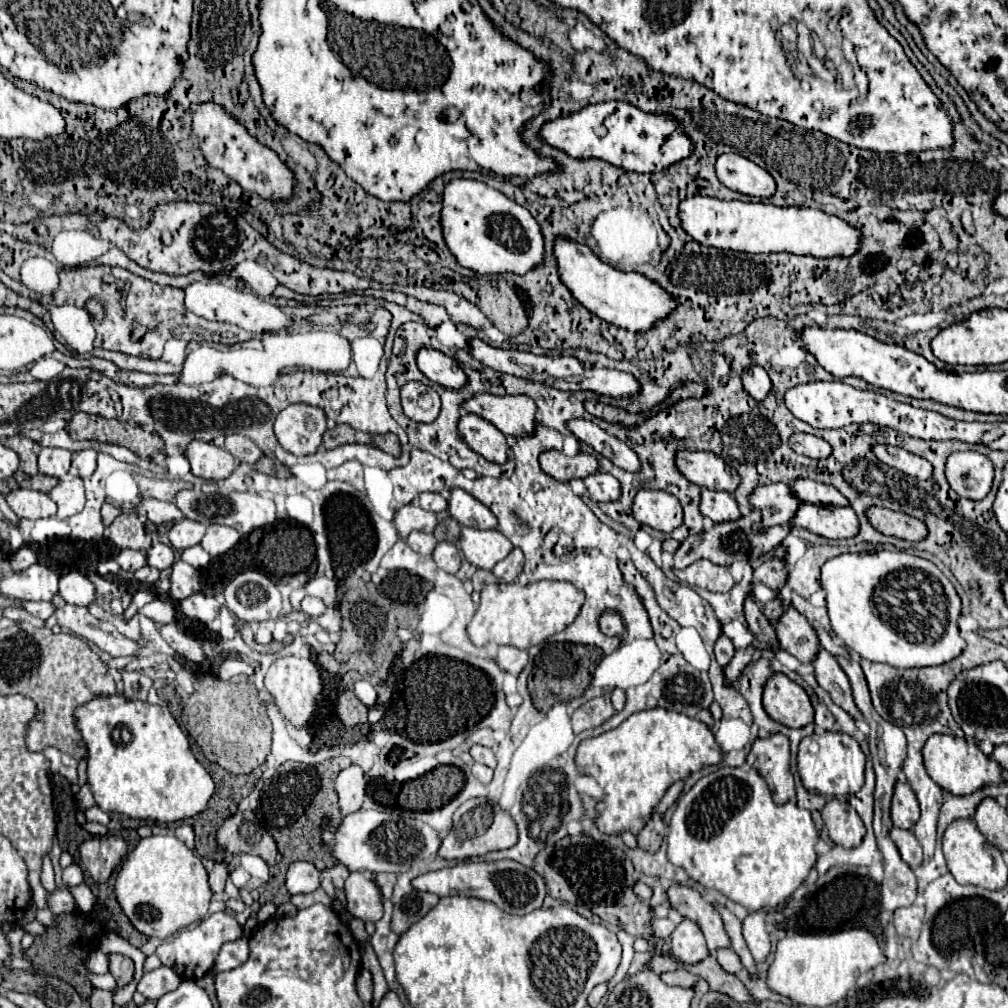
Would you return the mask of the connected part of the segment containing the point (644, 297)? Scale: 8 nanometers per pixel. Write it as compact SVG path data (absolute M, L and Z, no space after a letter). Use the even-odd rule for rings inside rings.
M560 238L554 244L554 254L558 260L560 278L572 296L588 308L598 318L630 332L646 332L656 326L656 322L668 318L676 308L676 296L668 294L660 284L638 272L620 272L610 264L602 262L588 246L578 244L568 238Z

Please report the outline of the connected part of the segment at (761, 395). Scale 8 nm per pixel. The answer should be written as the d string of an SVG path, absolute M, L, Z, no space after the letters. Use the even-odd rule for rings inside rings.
M750 366L744 370L742 374L742 382L744 382L744 388L746 392L756 400L764 400L768 396L768 392L772 390L772 382L766 374L766 370L762 366Z

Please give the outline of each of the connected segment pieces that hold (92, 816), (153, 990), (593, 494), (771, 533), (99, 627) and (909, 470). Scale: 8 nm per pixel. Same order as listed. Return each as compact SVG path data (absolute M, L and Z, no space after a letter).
M98 806L88 808L84 814L86 814L86 818L88 818L90 822L100 822L100 824L108 824L108 822L110 822L108 814L106 814L106 812L102 812Z
M160 966L152 972L142 974L142 978L138 982L138 992L144 994L146 998L158 1000L162 994L176 990L178 984L180 984L180 976L172 968Z
M596 472L584 480L588 496L594 502L612 502L620 498L620 482L608 472Z
M750 512L748 516L742 516L734 522L722 522L722 524L714 524L712 530L706 530L702 534L694 534L694 536L688 536L680 548L676 550L674 554L674 568L688 568L692 562L700 560L700 558L706 558L706 560L712 560L714 564L720 564L720 566L730 566L736 560L742 560L742 562L748 562L748 560L756 560L760 558L762 554L766 552L772 552L788 534L788 528L786 526L772 526L772 528L764 528L760 524L760 512Z
M66 604L64 608L58 608L52 618L52 624L60 624L62 628L68 628L72 634L78 634L86 638L88 642L94 642L100 650L110 652L112 656L140 656L142 644L122 636L110 622L102 622L94 618L88 608Z
M878 444L872 450L876 454L876 458L908 476L914 476L918 480L928 480L932 476L932 464L928 460L924 460L922 456L916 456L904 448L898 446L884 446Z

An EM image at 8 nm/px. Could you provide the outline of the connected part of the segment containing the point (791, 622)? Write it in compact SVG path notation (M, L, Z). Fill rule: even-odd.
M794 608L782 614L782 618L776 624L776 634L780 646L786 652L798 656L802 664L810 664L816 658L816 652L820 652L816 630L806 620L806 616Z

